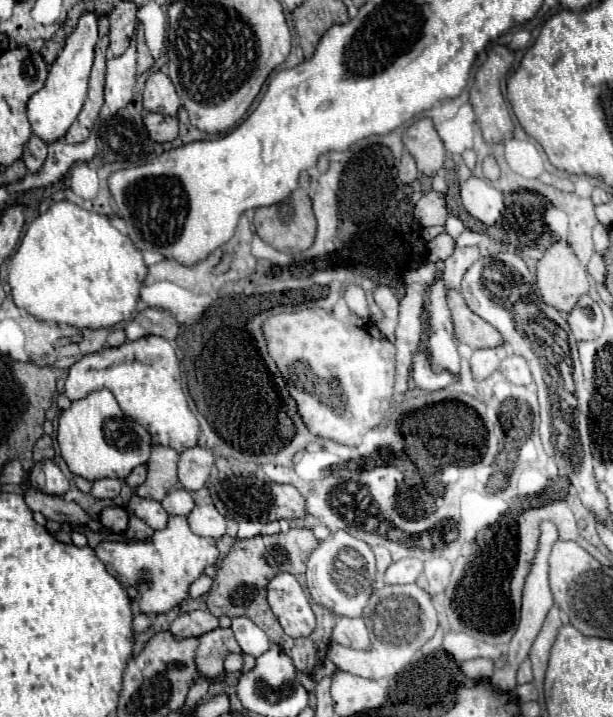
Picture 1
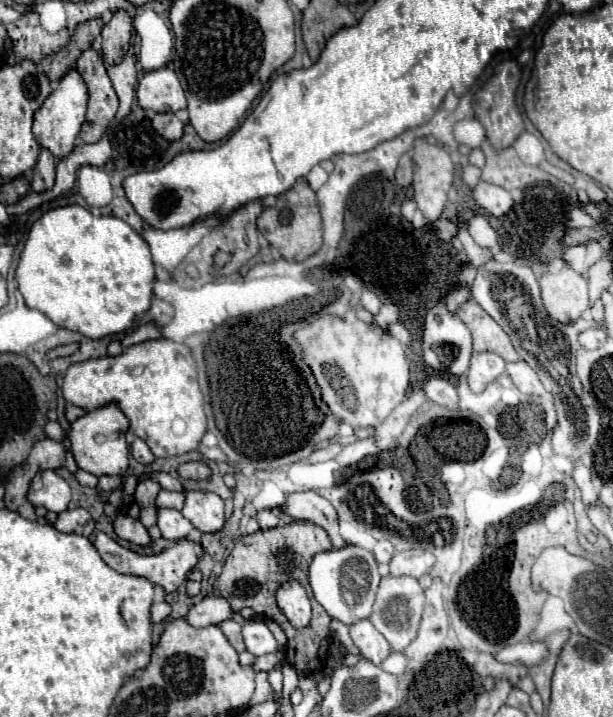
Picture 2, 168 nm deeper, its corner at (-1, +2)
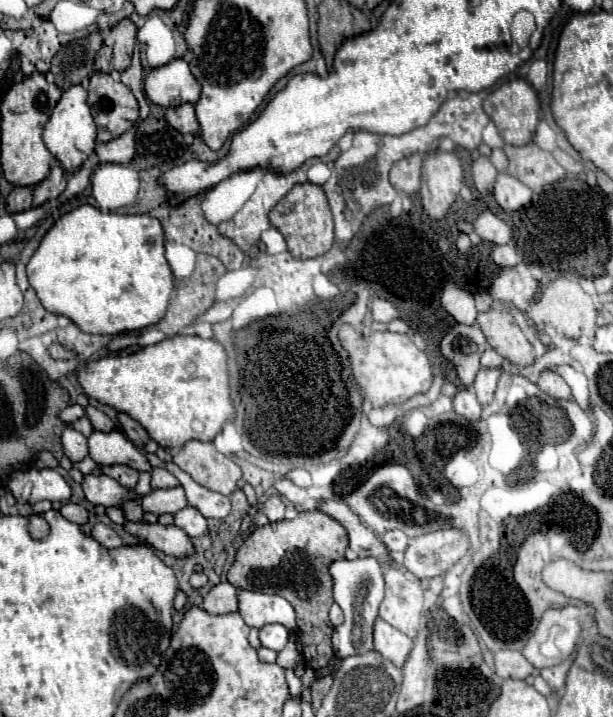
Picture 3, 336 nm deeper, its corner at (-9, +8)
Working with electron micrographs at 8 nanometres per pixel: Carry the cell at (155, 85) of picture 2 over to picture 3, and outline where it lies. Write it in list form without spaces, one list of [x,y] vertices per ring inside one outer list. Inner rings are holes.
[[[172,59],[168,65],[156,67],[146,75],[146,95],[162,107],[196,103],[202,87],[184,59]]]

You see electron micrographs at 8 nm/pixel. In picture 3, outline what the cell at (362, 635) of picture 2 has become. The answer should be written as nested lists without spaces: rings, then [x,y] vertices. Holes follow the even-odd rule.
[[[378,619],[374,625],[374,649],[388,661],[392,661],[396,667],[402,667],[408,659],[410,651],[414,647],[414,641],[404,635],[402,631],[394,629],[386,621]]]

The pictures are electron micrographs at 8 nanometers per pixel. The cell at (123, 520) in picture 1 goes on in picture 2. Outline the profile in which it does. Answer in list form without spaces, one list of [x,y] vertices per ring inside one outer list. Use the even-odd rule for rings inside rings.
[[[116,515],[114,519],[114,531],[120,539],[126,539],[130,543],[136,543],[136,545],[150,545],[150,535],[148,531],[144,529],[144,525],[130,517],[130,515]]]

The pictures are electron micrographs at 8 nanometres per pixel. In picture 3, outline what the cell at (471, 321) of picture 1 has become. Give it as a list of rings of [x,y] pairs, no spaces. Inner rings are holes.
[[[500,309],[478,313],[478,325],[486,335],[488,343],[508,361],[516,365],[532,365],[536,361],[534,347],[526,337],[524,329],[514,317]]]

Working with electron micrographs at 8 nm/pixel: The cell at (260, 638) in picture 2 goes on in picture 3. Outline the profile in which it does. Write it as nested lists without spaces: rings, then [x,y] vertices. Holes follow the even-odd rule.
[[[264,625],[260,629],[260,641],[264,647],[272,649],[272,651],[282,651],[284,645],[288,643],[288,629],[284,625]]]

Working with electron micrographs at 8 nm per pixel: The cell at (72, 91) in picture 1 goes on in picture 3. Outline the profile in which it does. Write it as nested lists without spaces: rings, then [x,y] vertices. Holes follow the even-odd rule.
[[[74,85],[72,89],[68,89],[68,93],[62,93],[62,99],[58,101],[56,109],[52,111],[48,125],[44,127],[44,145],[58,159],[58,163],[66,175],[72,175],[74,171],[78,171],[82,167],[82,163],[94,153],[96,125],[92,121],[92,113],[88,109],[86,97],[88,95],[82,85]]]

